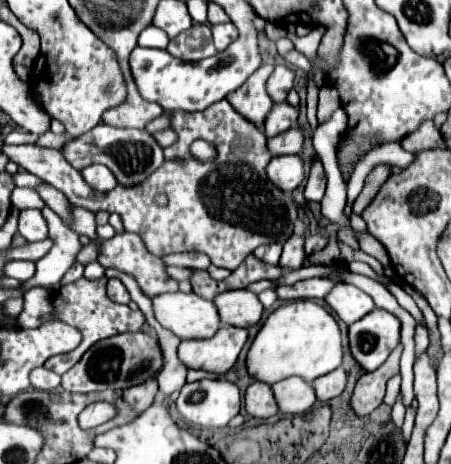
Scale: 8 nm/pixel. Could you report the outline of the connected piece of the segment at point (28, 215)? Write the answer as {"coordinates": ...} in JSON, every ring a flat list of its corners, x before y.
{"coordinates":[[23,209,19,213,17,231,25,241,43,241,47,237,47,221,39,209]]}

